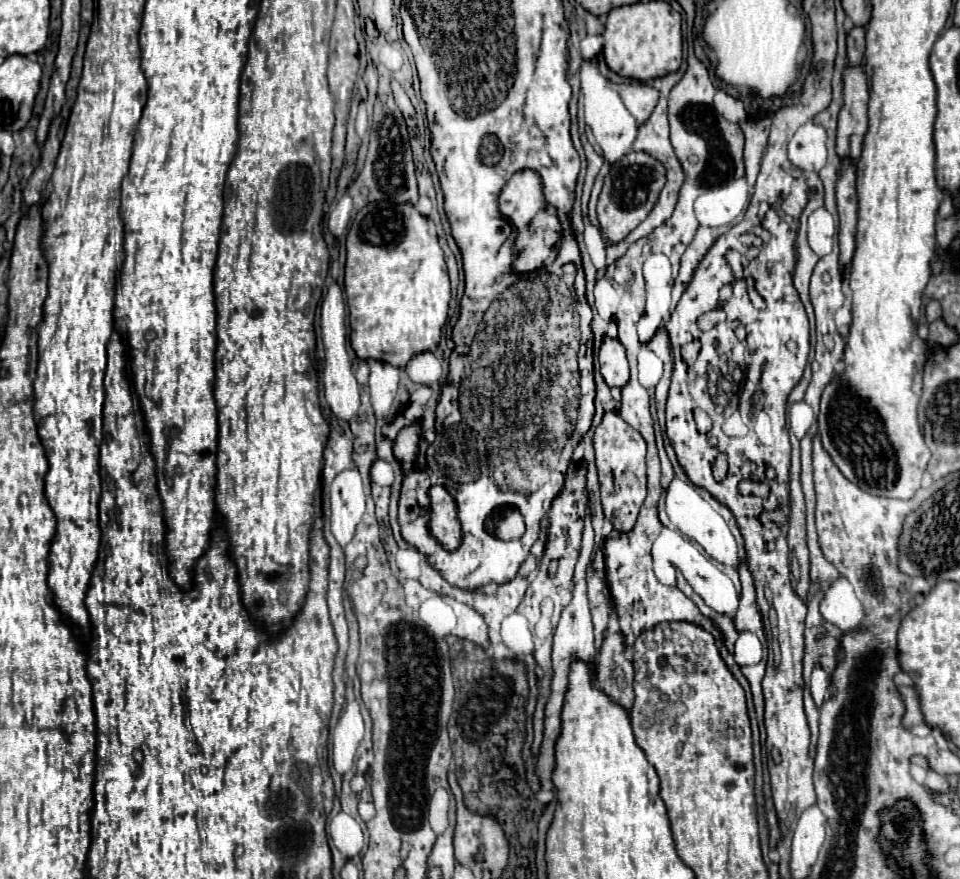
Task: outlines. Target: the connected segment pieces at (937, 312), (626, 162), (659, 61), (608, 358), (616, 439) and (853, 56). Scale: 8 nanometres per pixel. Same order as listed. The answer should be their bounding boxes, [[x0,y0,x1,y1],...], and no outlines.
[[925,299,942,322],[597,151,667,243],[603,1,683,81],[599,337,629,389],[595,413,647,533],[847,27,865,65]]

